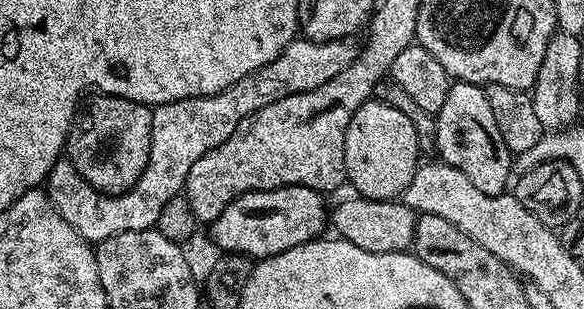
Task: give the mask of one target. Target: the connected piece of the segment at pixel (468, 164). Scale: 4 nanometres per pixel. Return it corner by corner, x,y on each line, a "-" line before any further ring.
454,81
447,92
447,100
443,100
443,108
439,108
435,117
435,150
441,153
438,154
440,161
459,168
459,172
463,172
479,192
487,192
487,196
506,193
511,186
514,155
499,133
499,124
495,124
495,115
491,113
491,104
487,104
484,89
474,82

